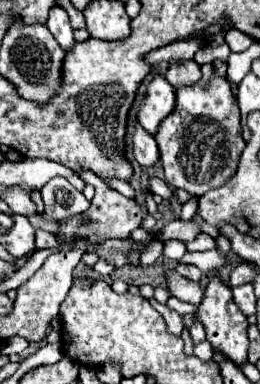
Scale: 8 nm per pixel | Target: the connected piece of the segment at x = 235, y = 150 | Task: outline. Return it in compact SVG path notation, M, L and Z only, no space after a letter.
M212 64L200 66L202 78L192 86L176 86L176 106L156 132L160 160L164 164L166 182L194 196L224 186L236 174L236 162L244 150L242 118L226 78L214 74Z

